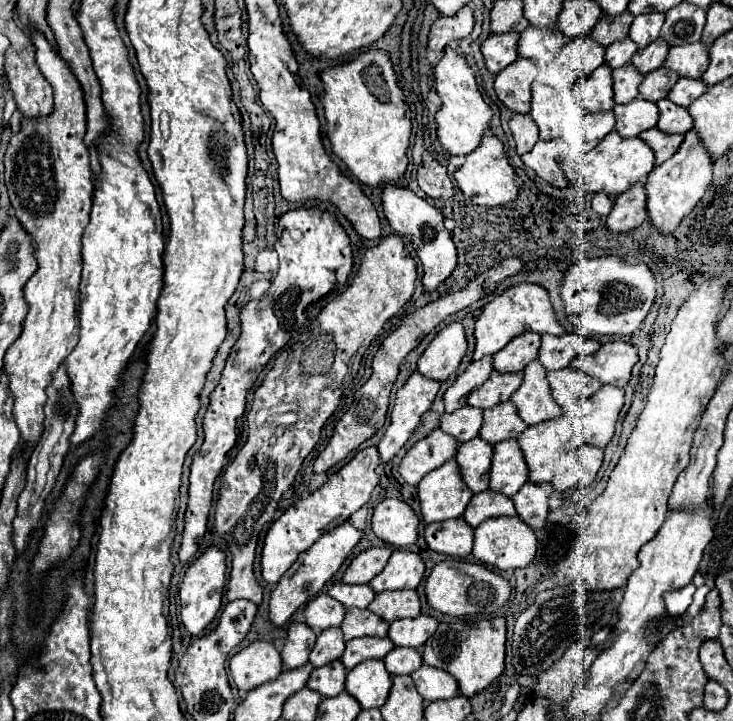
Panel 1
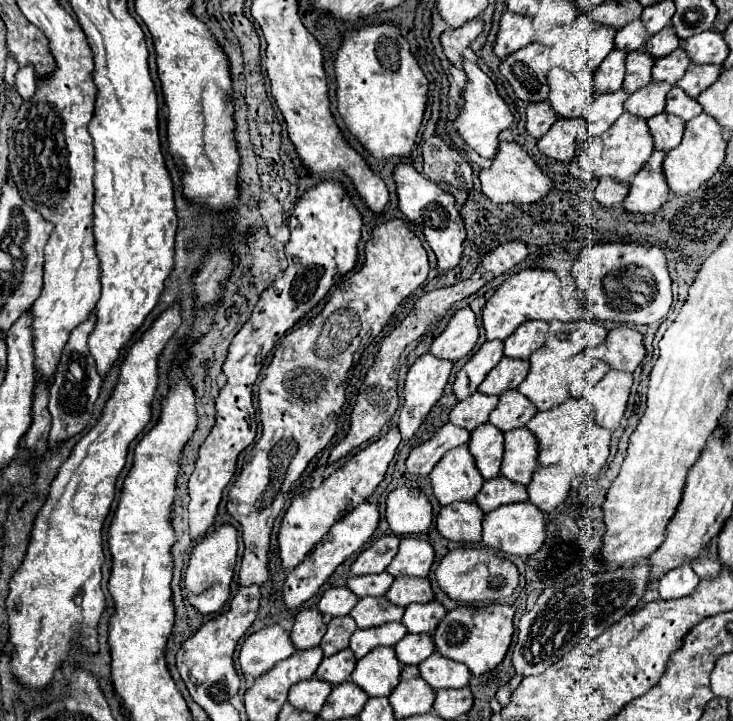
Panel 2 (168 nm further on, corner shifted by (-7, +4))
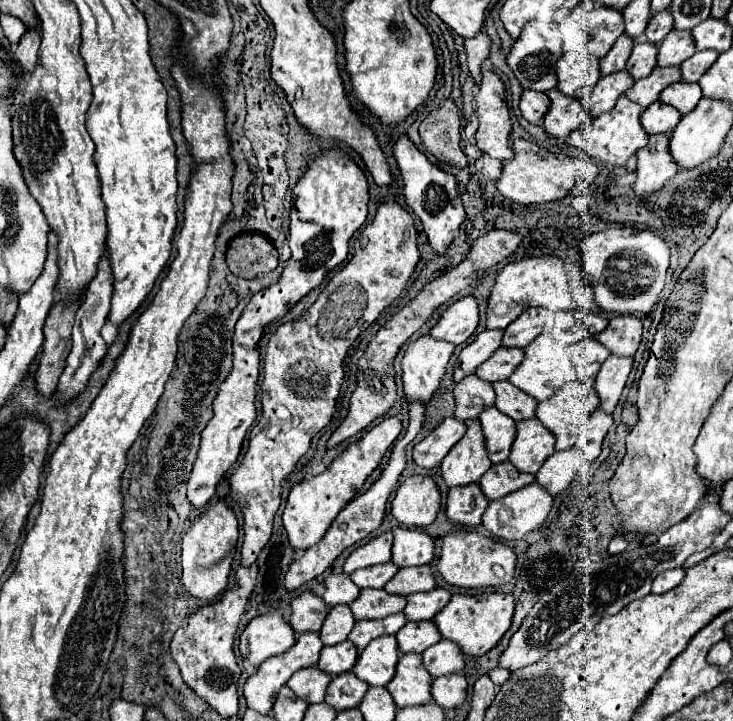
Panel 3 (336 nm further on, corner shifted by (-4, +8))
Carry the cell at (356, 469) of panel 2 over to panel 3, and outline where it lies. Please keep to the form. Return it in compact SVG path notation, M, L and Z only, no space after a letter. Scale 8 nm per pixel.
M397 416L383 418L377 426L373 426L369 432L365 432L357 442L351 442L347 446L347 450L341 452L325 472L321 472L309 480L303 480L291 488L285 510L283 510L283 526L287 530L291 548L305 550L305 548L317 544L325 536L327 528L331 526L331 522L335 520L339 510L345 508L347 502L361 490L363 482L377 468L377 464L381 462L381 458L385 456L389 446L395 442L399 432L401 432L401 422Z

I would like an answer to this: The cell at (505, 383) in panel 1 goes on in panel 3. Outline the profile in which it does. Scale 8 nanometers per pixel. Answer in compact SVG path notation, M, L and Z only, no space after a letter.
M497 348L495 354L483 362L477 368L477 376L487 380L487 382L497 382L497 380L507 380L513 370L523 362L523 350L521 348Z

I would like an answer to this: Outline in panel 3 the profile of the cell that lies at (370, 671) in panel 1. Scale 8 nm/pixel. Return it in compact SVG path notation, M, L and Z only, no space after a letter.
M381 636L371 640L369 646L359 654L353 672L369 686L387 686L395 676L399 660L399 648L395 636Z

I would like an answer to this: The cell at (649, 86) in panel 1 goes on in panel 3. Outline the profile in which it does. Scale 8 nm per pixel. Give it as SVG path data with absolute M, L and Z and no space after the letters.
M671 30L665 40L659 44L657 66L681 66L683 60L691 58L697 52L693 36L689 30Z

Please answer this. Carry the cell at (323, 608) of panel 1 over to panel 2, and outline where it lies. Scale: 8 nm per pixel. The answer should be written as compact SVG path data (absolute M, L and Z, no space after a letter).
M330 588L318 602L318 610L326 620L336 616L346 616L356 606L358 598L348 588Z

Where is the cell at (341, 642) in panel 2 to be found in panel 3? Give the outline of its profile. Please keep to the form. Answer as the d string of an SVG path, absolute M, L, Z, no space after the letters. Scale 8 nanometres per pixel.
M337 604L327 614L319 636L321 636L325 646L339 644L339 642L347 640L347 636L353 630L353 626L355 626L355 618L353 618L351 608L347 604Z

